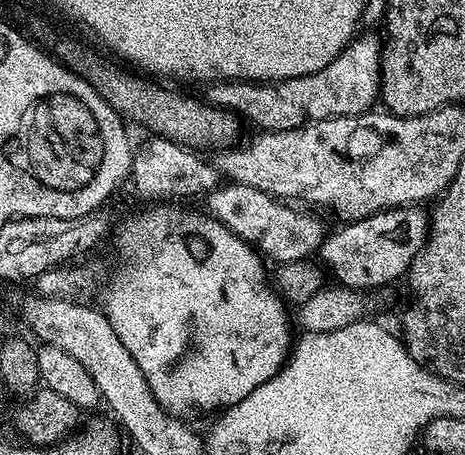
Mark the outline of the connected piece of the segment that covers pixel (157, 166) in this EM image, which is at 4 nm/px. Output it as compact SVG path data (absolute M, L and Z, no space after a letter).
M146 136L146 141L133 150L133 171L131 186L141 197L157 197L153 199L181 199L177 197L193 197L196 193L208 195L212 189L218 188L219 174L216 164L204 161L200 152L175 143L166 137Z

